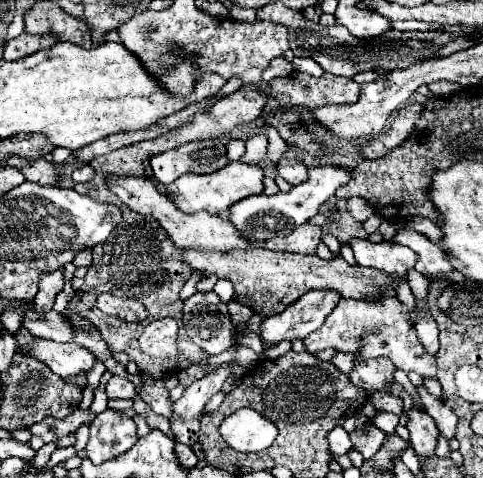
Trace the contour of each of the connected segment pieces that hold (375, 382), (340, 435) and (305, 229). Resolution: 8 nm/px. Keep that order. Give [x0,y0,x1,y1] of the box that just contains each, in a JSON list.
[[349,357,395,395],[327,427,351,455],[265,223,321,255]]

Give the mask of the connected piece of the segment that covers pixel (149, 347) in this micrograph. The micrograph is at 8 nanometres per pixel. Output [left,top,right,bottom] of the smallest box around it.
[139,317,177,359]

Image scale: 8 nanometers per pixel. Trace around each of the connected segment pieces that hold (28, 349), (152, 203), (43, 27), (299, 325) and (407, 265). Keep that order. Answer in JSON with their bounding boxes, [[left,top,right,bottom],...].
[[17,339,95,377],[107,175,253,251],[25,1,93,49],[261,291,341,347],[351,239,417,309]]

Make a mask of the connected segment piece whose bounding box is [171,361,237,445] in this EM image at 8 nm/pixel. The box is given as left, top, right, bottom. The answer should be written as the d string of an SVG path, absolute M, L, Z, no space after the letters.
M231 361L229 365L221 365L217 371L205 375L203 379L191 383L185 389L183 397L173 405L175 417L171 419L171 423L173 423L175 441L185 443L185 445L193 445L197 441L201 411L205 403L221 389L221 385L231 375L235 365L237 365L235 361Z

